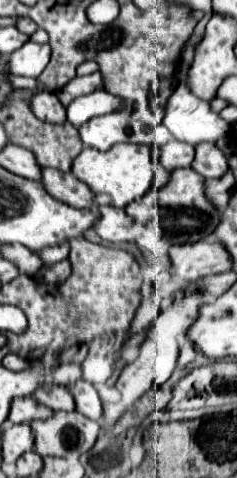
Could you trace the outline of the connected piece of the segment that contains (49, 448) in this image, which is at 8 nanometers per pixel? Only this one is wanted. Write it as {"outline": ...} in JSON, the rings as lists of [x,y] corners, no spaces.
{"outline":[[[56,412],[50,420],[34,420],[34,448],[40,456],[74,458],[88,452],[98,434],[100,424],[80,412]]]}

